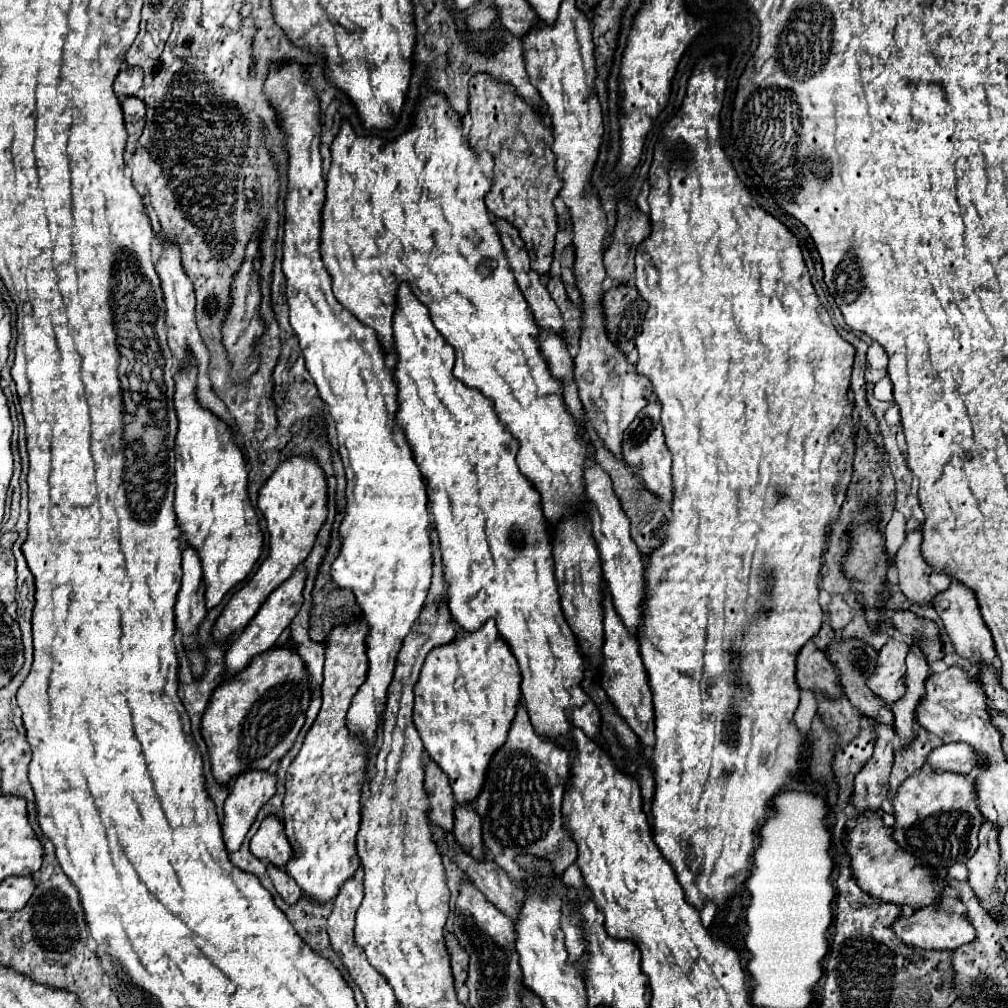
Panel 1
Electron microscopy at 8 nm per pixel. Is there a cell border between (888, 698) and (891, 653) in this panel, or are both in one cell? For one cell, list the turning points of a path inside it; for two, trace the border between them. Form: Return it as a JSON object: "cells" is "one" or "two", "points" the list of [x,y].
{"cells":"one","points":[[888,697],[896,676]]}

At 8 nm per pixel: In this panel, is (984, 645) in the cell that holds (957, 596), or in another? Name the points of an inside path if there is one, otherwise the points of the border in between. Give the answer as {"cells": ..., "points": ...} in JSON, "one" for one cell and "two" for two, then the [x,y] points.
{"cells":"one","points":[[973,620]]}

